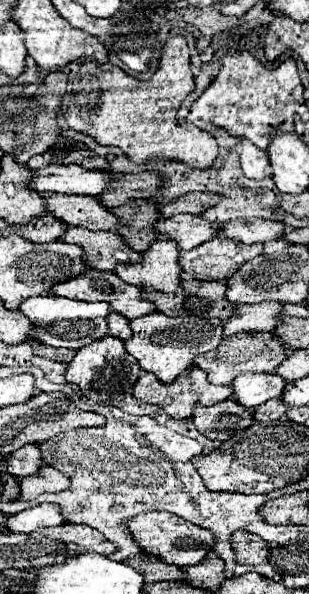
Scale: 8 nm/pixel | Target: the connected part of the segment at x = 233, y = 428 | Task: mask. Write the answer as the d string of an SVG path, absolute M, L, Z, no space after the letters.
M223 400L213 406L195 406L191 418L203 436L221 442L255 424L253 412L239 406L235 400Z

